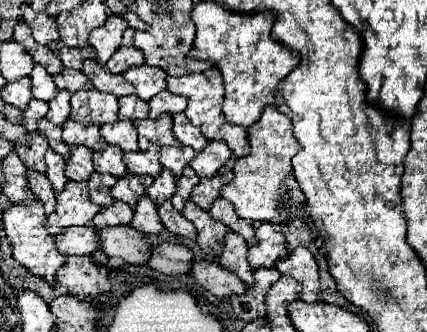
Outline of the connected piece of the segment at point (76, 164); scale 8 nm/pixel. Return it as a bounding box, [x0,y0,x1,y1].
[66,146,94,182]

